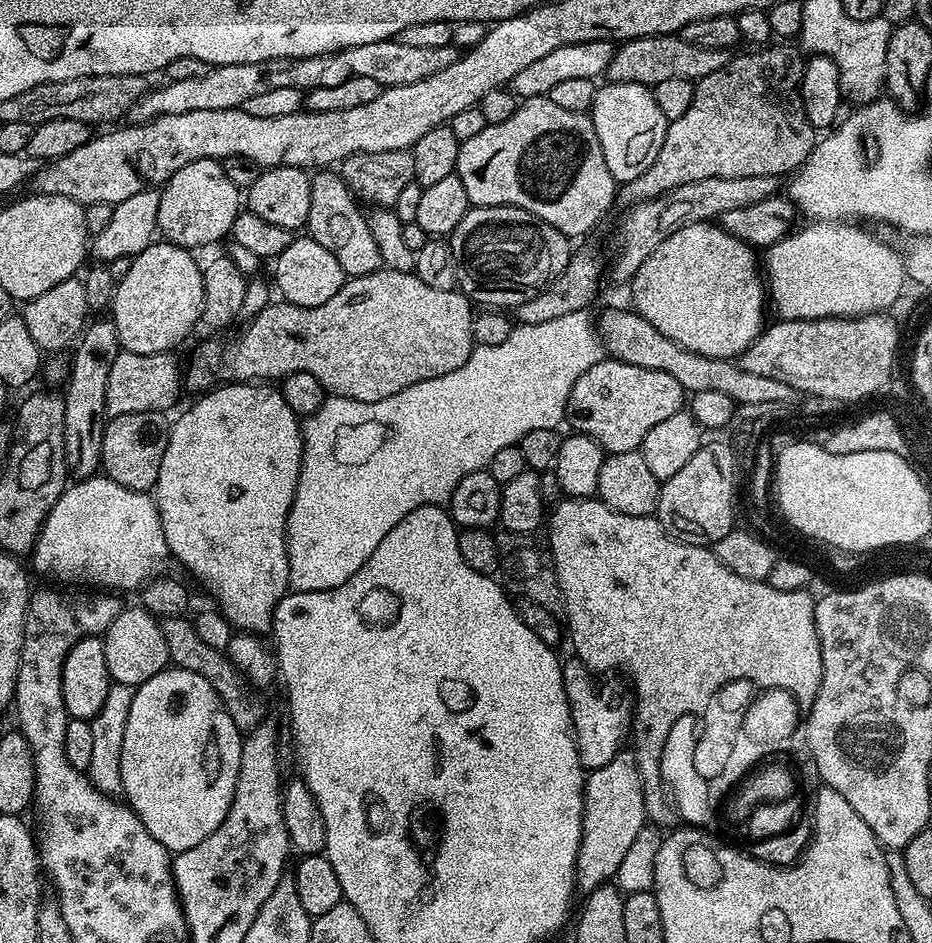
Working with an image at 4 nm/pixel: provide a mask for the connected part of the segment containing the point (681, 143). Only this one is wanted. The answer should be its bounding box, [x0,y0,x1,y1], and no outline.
[623,42,818,202]

